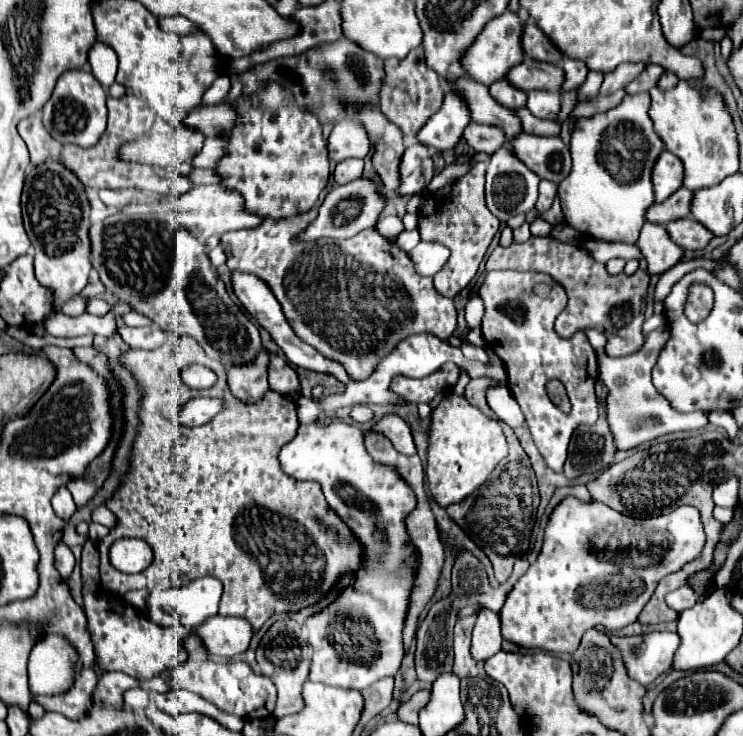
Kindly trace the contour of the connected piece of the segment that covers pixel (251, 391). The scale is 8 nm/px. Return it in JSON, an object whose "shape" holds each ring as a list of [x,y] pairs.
{"shape":[[[269,349],[261,351],[253,363],[243,363],[243,365],[231,365],[229,367],[229,387],[233,387],[235,397],[243,401],[259,401],[267,389],[267,371],[265,363],[269,363],[269,355],[273,355]]]}

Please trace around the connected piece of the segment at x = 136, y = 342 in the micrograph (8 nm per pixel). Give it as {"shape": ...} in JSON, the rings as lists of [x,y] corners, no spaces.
{"shape":[[[121,325],[119,335],[131,349],[149,349],[151,351],[151,349],[157,349],[165,343],[165,333],[161,329],[157,329],[155,325],[137,327],[137,329]]]}

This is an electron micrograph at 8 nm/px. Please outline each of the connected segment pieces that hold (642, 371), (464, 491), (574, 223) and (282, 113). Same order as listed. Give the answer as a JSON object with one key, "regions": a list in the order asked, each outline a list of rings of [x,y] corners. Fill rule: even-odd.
{"regions":[[[[659,327],[647,335],[643,349],[633,355],[627,357],[609,357],[605,353],[599,355],[599,379],[609,387],[607,419],[619,449],[631,449],[645,441],[653,441],[655,437],[675,431],[695,431],[709,423],[707,415],[701,411],[697,413],[673,411],[669,401],[661,397],[653,387],[651,369],[655,367],[661,347],[665,347],[667,341],[669,341],[669,327]],[[641,421],[655,421],[655,423],[641,423]]],[[[445,395],[433,413],[429,431],[429,491],[441,507],[461,503],[491,475],[495,465],[507,455],[507,441],[499,421],[483,415],[461,395]]],[[[649,93],[625,95],[621,105],[605,113],[577,119],[571,135],[573,169],[559,185],[565,221],[581,233],[607,241],[637,243],[645,211],[653,205],[651,169],[665,149],[649,119]]],[[[269,83],[269,87],[265,87],[265,91],[261,89],[255,97],[245,97],[241,101],[233,99],[233,105],[239,113],[239,119],[237,125],[227,133],[229,155],[217,165],[219,175],[225,177],[223,185],[237,189],[245,197],[245,207],[261,217],[289,217],[317,207],[319,195],[327,187],[331,173],[321,123],[309,115],[309,111],[303,111],[293,95],[281,91],[277,83]]]]}

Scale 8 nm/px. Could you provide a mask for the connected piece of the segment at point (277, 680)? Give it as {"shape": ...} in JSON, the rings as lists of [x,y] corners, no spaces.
{"shape":[[[265,647],[257,649],[257,663],[261,667],[261,673],[271,677],[271,681],[277,687],[277,709],[275,717],[281,719],[285,715],[301,711],[303,699],[301,699],[301,687],[307,681],[309,675],[309,657],[301,655],[301,663],[293,663],[293,667],[273,667],[269,659],[265,659]]]}

